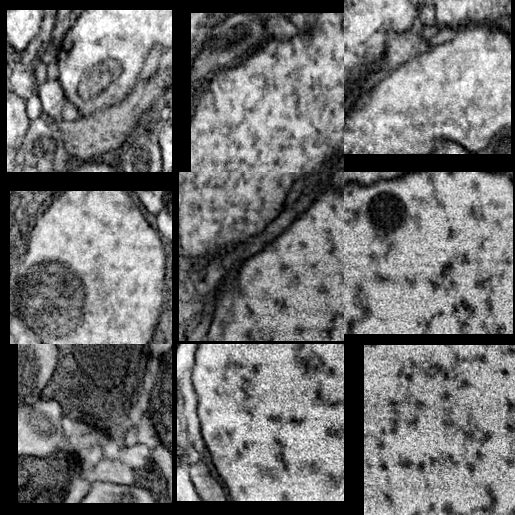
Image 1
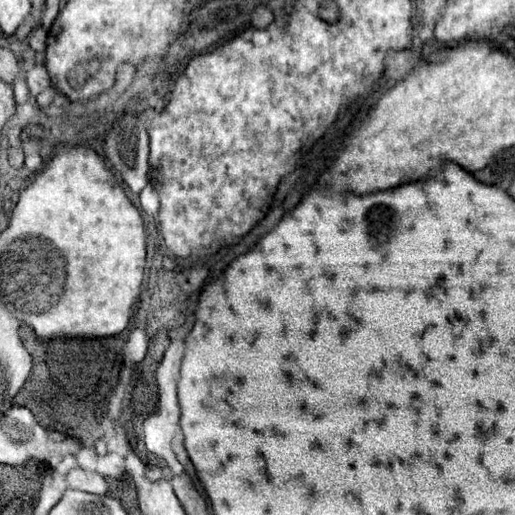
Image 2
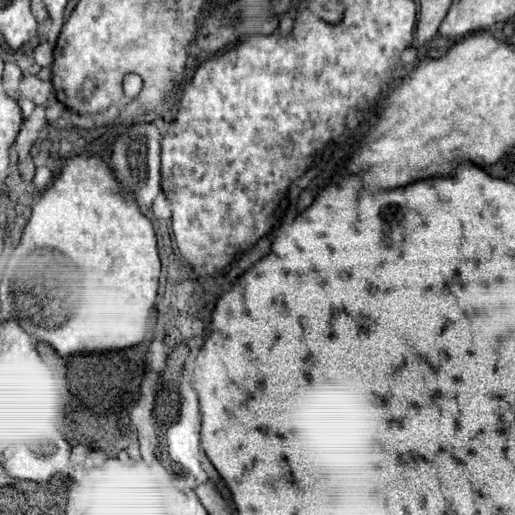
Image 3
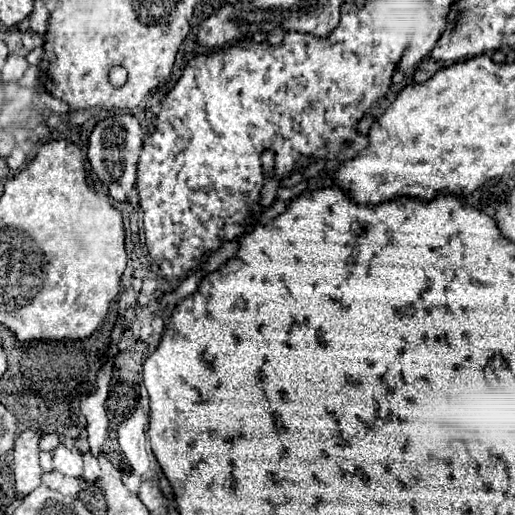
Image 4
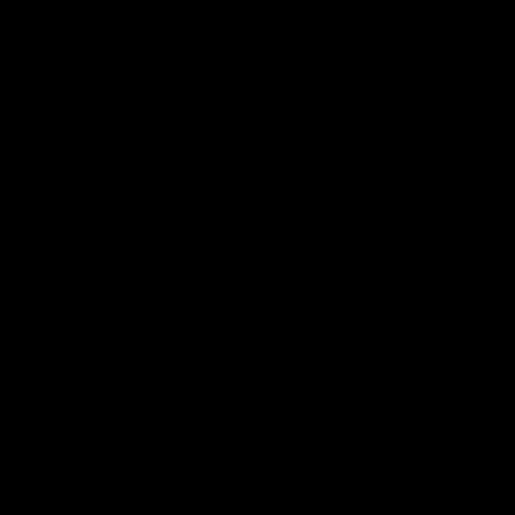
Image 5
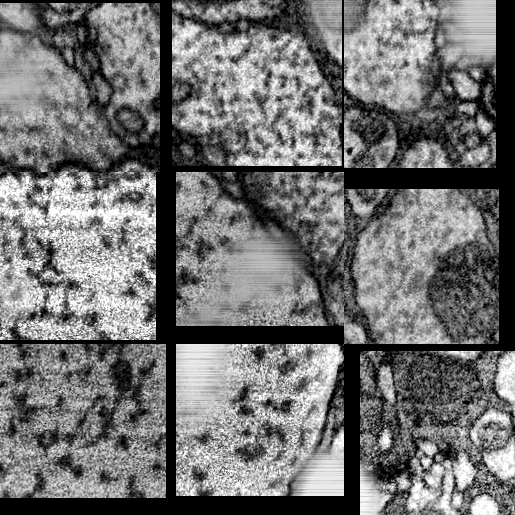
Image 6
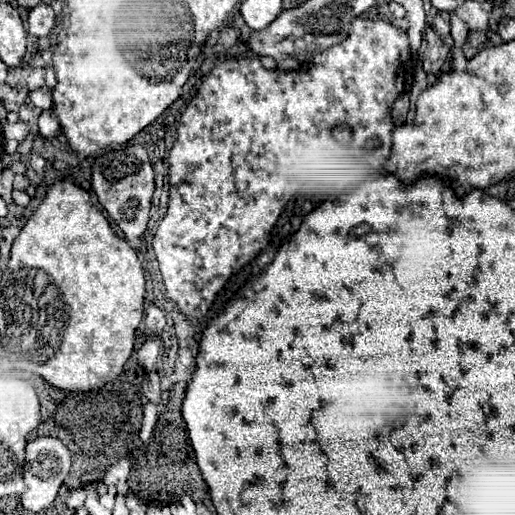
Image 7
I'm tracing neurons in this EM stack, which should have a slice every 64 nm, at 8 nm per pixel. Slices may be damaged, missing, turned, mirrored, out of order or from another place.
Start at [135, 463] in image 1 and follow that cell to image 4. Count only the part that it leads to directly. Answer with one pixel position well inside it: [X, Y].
[92, 473]

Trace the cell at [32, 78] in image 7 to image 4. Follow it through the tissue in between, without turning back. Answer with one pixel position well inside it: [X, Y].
[40, 19]

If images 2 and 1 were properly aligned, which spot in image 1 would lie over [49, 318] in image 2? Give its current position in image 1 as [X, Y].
[68, 341]

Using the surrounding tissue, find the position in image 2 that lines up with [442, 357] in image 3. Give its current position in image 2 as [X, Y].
[422, 360]

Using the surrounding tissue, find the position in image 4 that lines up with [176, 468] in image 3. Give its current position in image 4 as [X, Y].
[122, 463]

